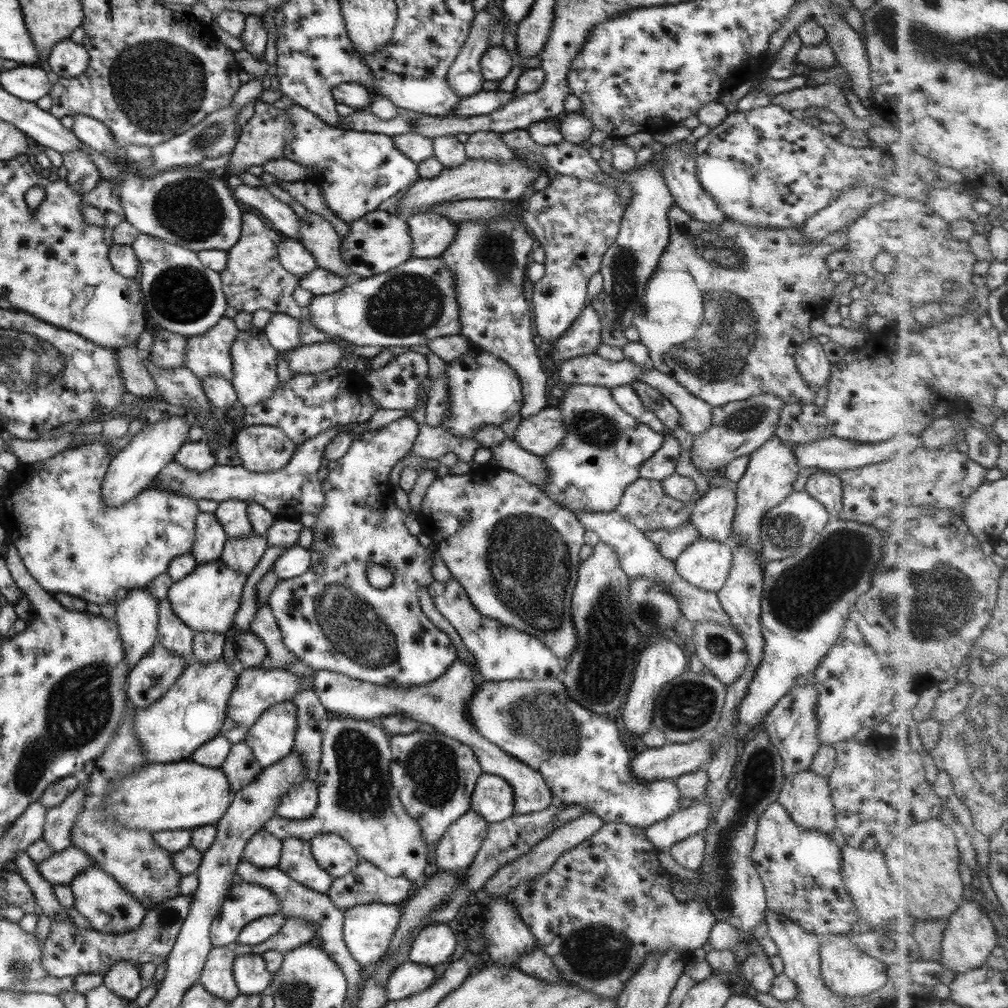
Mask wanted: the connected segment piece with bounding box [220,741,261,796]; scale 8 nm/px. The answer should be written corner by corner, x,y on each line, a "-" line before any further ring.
244,741
230,746
229,755
223,761
220,770
227,778
231,796
253,782
261,772
258,762
253,759
251,750

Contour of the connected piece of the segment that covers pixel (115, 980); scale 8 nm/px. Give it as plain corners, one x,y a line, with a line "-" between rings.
117,961
103,975
102,983
115,996
133,1001
144,987
139,976
139,967
140,965
131,961

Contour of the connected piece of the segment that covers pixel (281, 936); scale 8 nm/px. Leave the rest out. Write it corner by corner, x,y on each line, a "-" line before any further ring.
284,917
283,924
273,936
261,941
261,944
257,946
245,946
236,943
234,953
235,956
239,956
247,953
261,954
266,950
276,950
284,955
288,950
313,940
313,936
316,936
316,928
309,921
295,917

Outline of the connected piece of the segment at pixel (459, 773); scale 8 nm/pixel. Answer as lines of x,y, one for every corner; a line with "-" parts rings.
415,731
405,735
389,735
388,741
391,756
389,764
391,787
397,791
397,799
401,801
404,811
417,821
424,844
436,845
449,825
470,810
471,794
474,792
477,778
482,774
480,765
468,746
441,733

